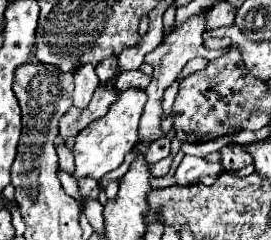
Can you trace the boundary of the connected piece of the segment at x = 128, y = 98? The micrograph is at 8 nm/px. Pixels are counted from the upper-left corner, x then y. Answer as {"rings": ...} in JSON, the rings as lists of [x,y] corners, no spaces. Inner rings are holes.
{"rings":[[[126,89],[118,95],[118,101],[110,107],[110,111],[98,119],[92,121],[88,127],[84,127],[76,139],[74,139],[74,173],[72,177],[78,181],[82,177],[100,179],[104,173],[110,173],[118,169],[126,157],[126,153],[134,147],[138,139],[138,121],[142,115],[146,103],[146,93],[140,89]]]}

